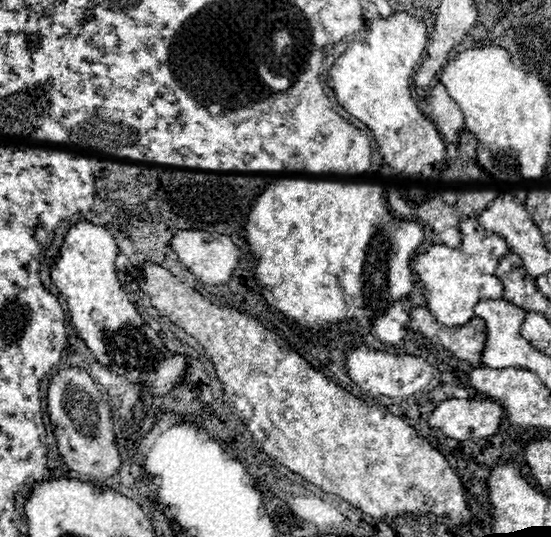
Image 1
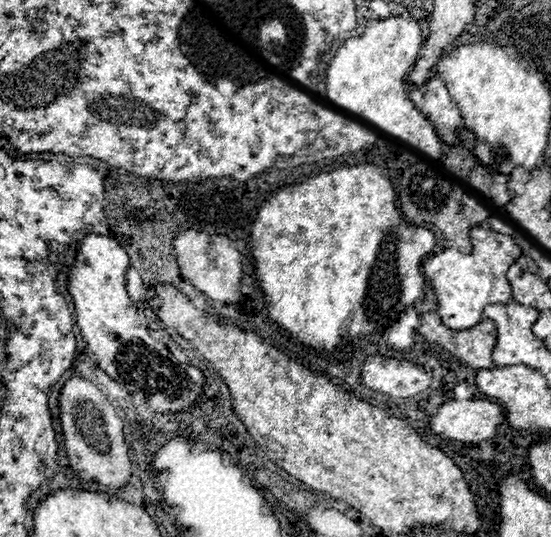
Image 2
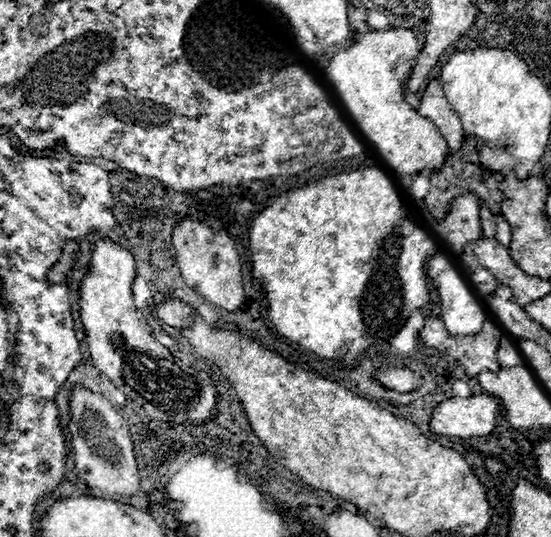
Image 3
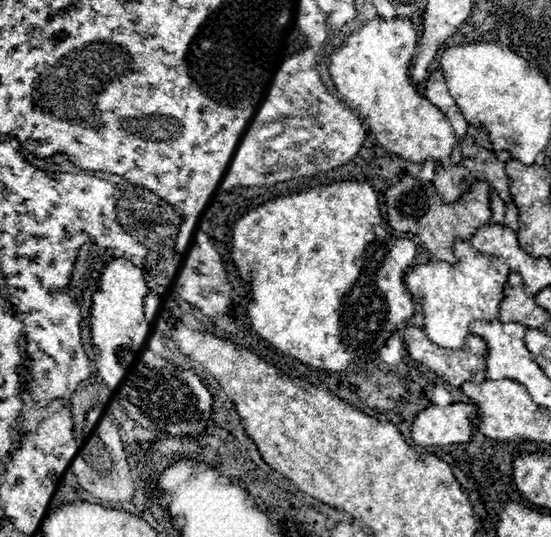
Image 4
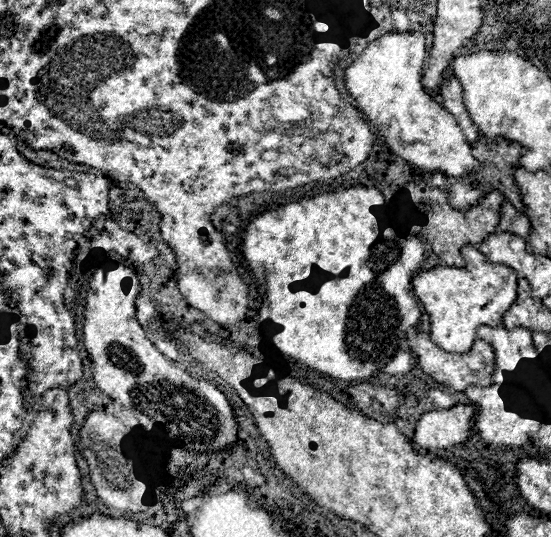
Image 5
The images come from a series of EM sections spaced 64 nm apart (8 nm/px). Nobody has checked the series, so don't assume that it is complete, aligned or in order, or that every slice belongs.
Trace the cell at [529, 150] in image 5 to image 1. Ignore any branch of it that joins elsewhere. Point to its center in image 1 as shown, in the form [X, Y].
[512, 114]

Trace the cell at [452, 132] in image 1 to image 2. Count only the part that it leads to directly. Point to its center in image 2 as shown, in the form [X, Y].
[453, 6]

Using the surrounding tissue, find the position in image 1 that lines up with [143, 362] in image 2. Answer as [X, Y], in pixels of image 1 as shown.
[139, 351]

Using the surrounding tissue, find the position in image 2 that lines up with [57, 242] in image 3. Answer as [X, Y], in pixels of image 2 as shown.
[55, 242]

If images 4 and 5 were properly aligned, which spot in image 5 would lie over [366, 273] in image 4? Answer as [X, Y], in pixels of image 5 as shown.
[373, 276]

